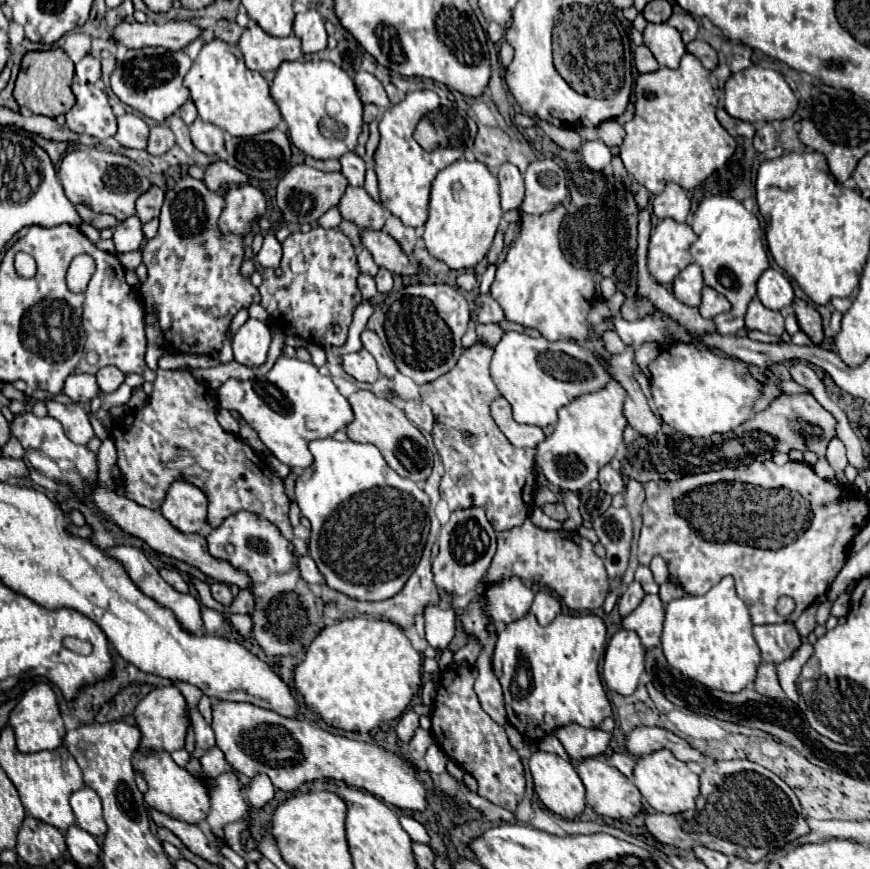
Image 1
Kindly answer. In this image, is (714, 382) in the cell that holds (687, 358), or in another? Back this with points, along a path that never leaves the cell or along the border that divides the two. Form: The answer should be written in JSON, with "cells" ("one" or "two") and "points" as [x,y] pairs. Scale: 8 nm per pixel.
{"cells":"one","points":[[698,372]]}

